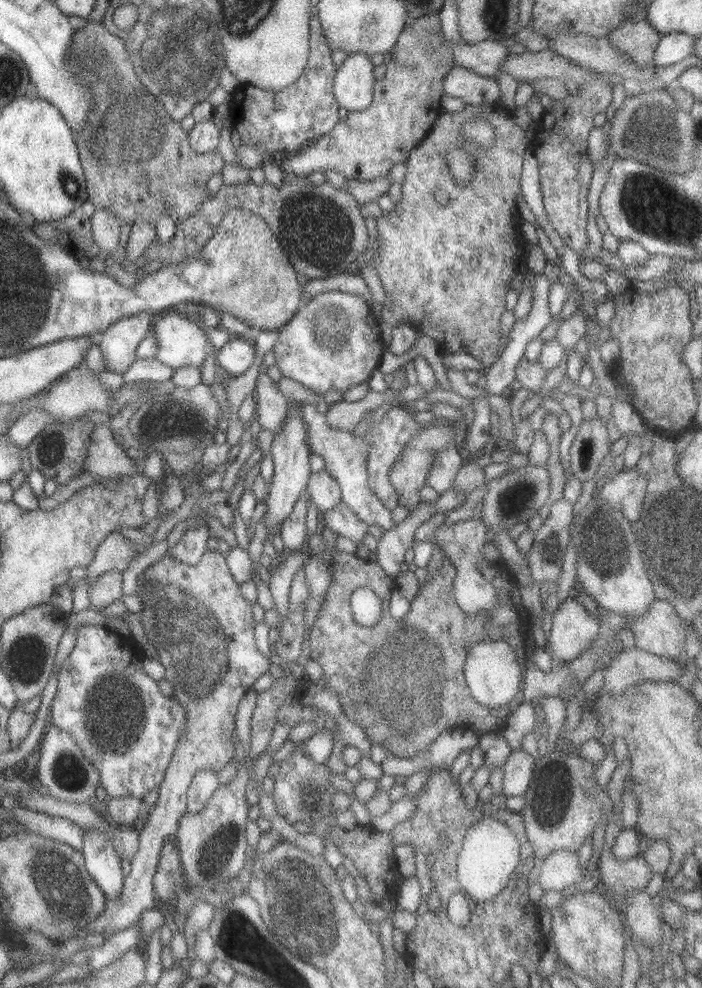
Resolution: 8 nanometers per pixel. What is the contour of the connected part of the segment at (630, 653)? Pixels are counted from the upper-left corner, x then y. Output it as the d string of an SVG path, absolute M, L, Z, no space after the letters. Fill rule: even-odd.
M630 645L623 647L602 670L602 690L610 696L617 696L626 688L647 680L677 683L683 671L676 660L653 656Z

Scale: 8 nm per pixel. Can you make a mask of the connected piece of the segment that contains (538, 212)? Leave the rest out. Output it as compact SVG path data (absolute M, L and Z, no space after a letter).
M530 148L525 149L525 154L523 154L523 162L521 162L521 172L519 175L519 187L521 195L527 203L527 207L534 214L538 224L542 226L551 246L555 249L556 255L560 256L564 242L552 229L550 222L546 218L541 193L539 192L538 166Z

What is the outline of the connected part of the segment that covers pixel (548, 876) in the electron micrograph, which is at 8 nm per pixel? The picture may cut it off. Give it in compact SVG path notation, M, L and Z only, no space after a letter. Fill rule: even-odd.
M575 850L550 852L540 860L536 882L542 892L566 892L573 883L581 882L585 868L578 864Z

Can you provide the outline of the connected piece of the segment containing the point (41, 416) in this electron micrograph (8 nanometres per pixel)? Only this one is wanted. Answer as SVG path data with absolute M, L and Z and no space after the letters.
M31 409L14 421L5 434L13 444L25 448L36 434L53 422L50 414L43 409Z

